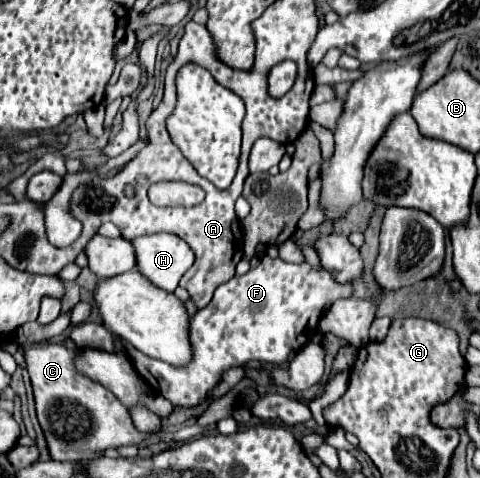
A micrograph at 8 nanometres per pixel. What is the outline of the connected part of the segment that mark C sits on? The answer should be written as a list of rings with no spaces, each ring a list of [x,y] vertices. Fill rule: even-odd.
[[[61,343],[31,345],[25,351],[37,417],[51,457],[57,461],[83,461],[99,457],[99,451],[107,447],[139,445],[147,435],[135,431],[131,415],[123,403],[101,383],[95,383],[73,369],[73,357],[77,353],[79,349],[69,351]]]

